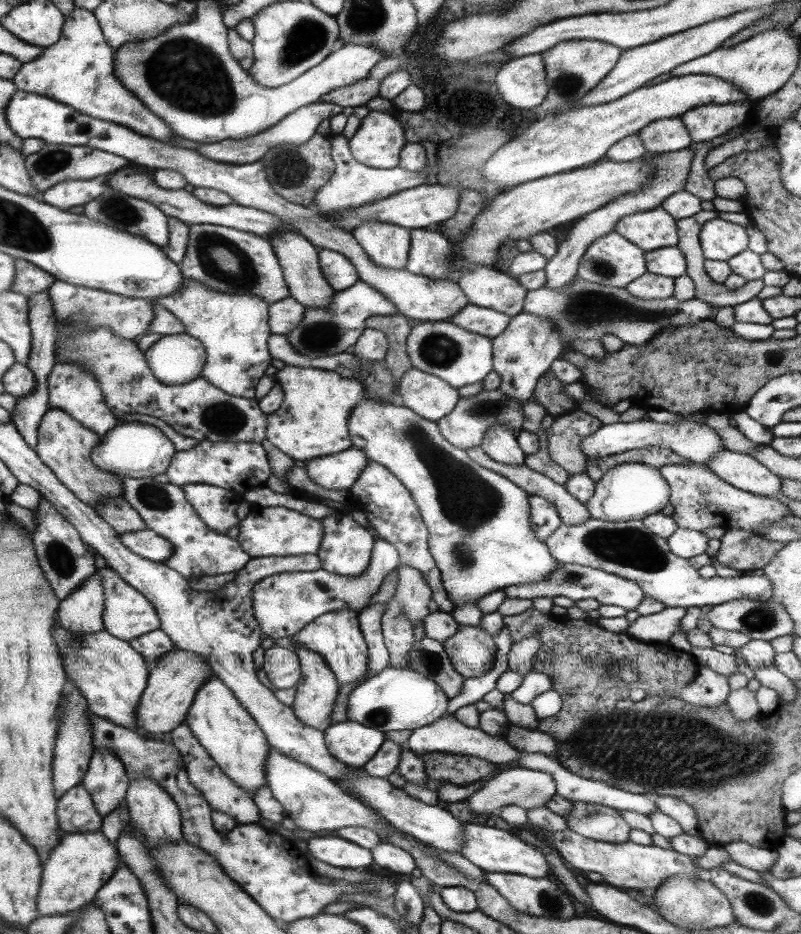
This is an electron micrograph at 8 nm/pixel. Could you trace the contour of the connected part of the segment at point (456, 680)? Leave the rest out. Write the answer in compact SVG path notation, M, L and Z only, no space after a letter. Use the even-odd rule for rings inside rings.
M425 635L420 641L414 641L414 645L410 647L408 654L410 654L408 655L409 668L434 680L449 700L454 699L460 693L465 679L462 674L456 672L455 666L452 666L452 662L448 658L442 643Z

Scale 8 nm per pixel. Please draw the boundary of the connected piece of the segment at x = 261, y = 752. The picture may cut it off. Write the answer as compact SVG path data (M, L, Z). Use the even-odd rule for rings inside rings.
M213 673L197 691L185 724L222 772L242 790L252 796L258 788L266 786L266 759L271 747L262 729L216 674Z

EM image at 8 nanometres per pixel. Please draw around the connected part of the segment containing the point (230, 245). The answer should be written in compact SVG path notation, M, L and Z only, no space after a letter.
M208 224L190 225L186 256L180 265L184 278L228 294L256 294L268 304L290 296L283 271L269 239L240 230Z

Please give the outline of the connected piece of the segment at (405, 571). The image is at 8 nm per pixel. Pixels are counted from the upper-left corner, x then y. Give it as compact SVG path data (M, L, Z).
M399 565L397 569L399 577L394 599L402 603L402 613L416 626L430 614L428 604L433 592L420 571L408 565Z

